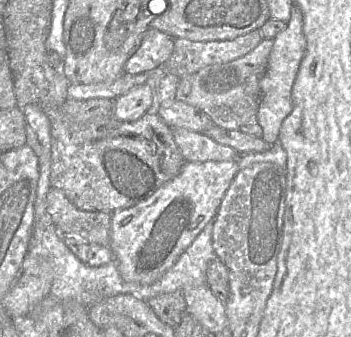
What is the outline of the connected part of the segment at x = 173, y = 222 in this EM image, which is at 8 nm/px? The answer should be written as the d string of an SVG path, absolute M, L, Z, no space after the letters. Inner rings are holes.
M237 159L228 161L186 161L180 173L138 204L111 214L110 249L125 282L152 284L169 270L191 245L204 226L214 219L223 195L238 172Z

